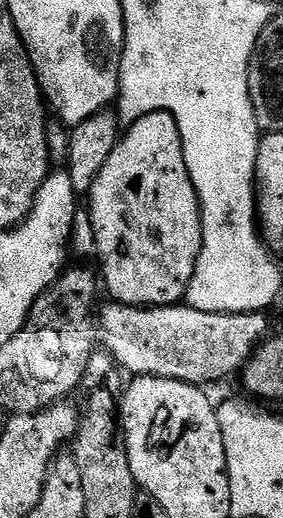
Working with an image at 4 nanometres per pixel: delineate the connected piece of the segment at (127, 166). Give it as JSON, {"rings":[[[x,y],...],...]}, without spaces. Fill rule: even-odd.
{"rings":[[[152,111],[139,121],[128,124],[129,131],[118,138],[111,157],[107,157],[107,165],[95,177],[93,187],[90,189],[87,202],[89,202],[89,223],[93,226],[93,243],[97,246],[97,255],[101,258],[100,274],[103,276],[103,287],[110,291],[112,298],[128,307],[171,307],[180,304],[186,298],[189,282],[197,268],[199,253],[201,252],[201,202],[197,199],[195,187],[187,173],[187,161],[183,157],[183,141],[179,137],[179,129],[175,125],[175,117],[166,111]]]}

